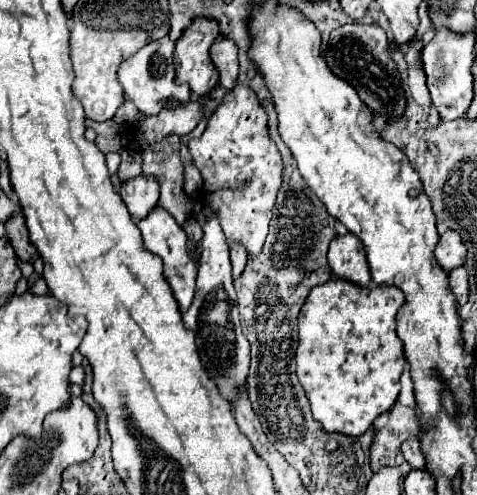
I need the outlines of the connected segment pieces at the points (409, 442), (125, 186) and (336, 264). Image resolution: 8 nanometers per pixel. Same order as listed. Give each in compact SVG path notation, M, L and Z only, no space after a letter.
M408 437L402 447L400 447L406 463L410 463L414 469L424 469L424 457L420 451L420 441L418 437Z
M142 173L134 179L124 181L120 187L120 197L134 219L146 217L146 213L158 205L158 195L160 195L160 185L154 175Z
M352 233L336 237L330 243L328 263L334 275L340 279L328 281L326 285L318 285L316 289L312 289L310 299L302 307L298 323L300 343L296 349L296 375L306 391L314 419L320 421L328 433L358 437L374 425L378 415L390 411L400 395L400 375L404 371L406 359L402 353L402 341L396 335L396 313L402 309L402 303L406 299L398 287L368 287L372 279L366 253L358 237L354 237Z

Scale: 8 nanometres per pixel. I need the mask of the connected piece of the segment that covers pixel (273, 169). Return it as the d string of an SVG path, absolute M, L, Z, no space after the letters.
M236 83L236 87L224 97L216 113L208 119L202 137L188 141L188 149L194 157L194 165L204 177L204 199L210 209L214 209L214 213L218 215L226 239L240 241L248 249L248 255L258 255L268 235L268 223L272 219L276 193L282 185L282 157L276 143L268 135L268 117L256 93L248 85Z

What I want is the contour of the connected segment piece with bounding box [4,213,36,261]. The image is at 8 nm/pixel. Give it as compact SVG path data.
M18 213L18 215L12 215L6 223L6 235L10 239L10 245L14 247L16 255L20 261L30 261L32 255L36 253L36 249L30 245L28 241L28 229L26 229L26 223L24 223L24 215Z

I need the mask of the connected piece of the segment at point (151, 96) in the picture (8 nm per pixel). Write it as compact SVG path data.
M162 37L158 41L148 43L140 51L136 51L132 57L122 61L122 65L118 69L118 81L124 87L126 99L130 99L144 115L156 115L166 107L166 103L188 101L188 97L190 97L190 89L180 89L178 83L174 81L176 67L174 67L172 53L174 53L174 43L168 37Z

